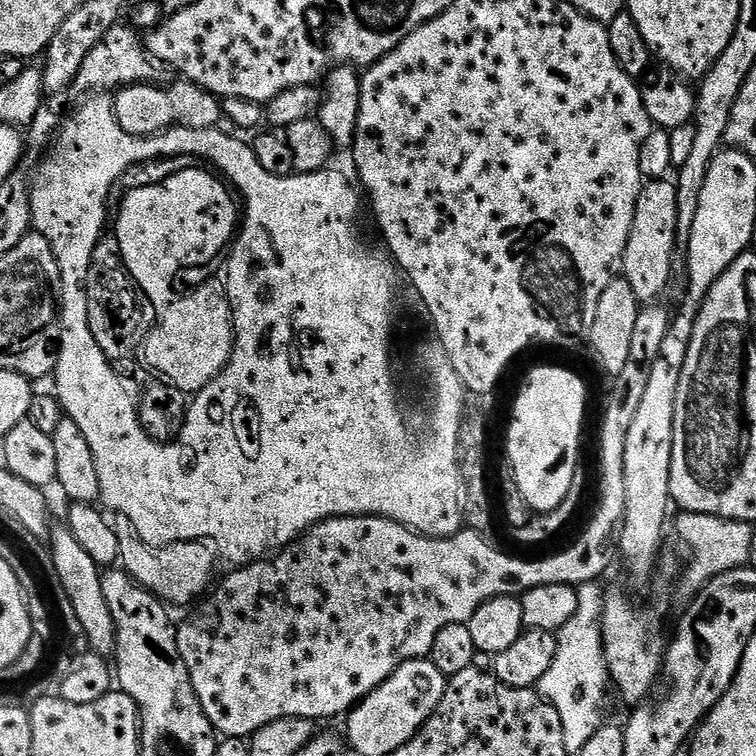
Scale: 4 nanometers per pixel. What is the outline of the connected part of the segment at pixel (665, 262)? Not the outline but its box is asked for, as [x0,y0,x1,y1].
[622,179,678,302]

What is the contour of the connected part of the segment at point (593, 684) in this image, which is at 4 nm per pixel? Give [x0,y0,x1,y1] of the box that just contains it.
[538,582,610,754]

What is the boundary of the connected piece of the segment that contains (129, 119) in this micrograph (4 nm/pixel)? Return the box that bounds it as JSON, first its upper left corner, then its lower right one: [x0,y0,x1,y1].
[115,83,221,136]

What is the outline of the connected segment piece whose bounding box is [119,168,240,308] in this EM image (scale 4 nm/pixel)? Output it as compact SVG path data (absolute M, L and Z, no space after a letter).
M180 170L158 184L134 189L119 205L121 249L128 259L129 267L136 274L136 279L147 288L148 293L155 299L154 305L158 308L164 306L166 274L170 274L170 266L178 264L178 250L226 250L235 237L236 226L238 230L240 212L233 193L213 171L206 170Z

